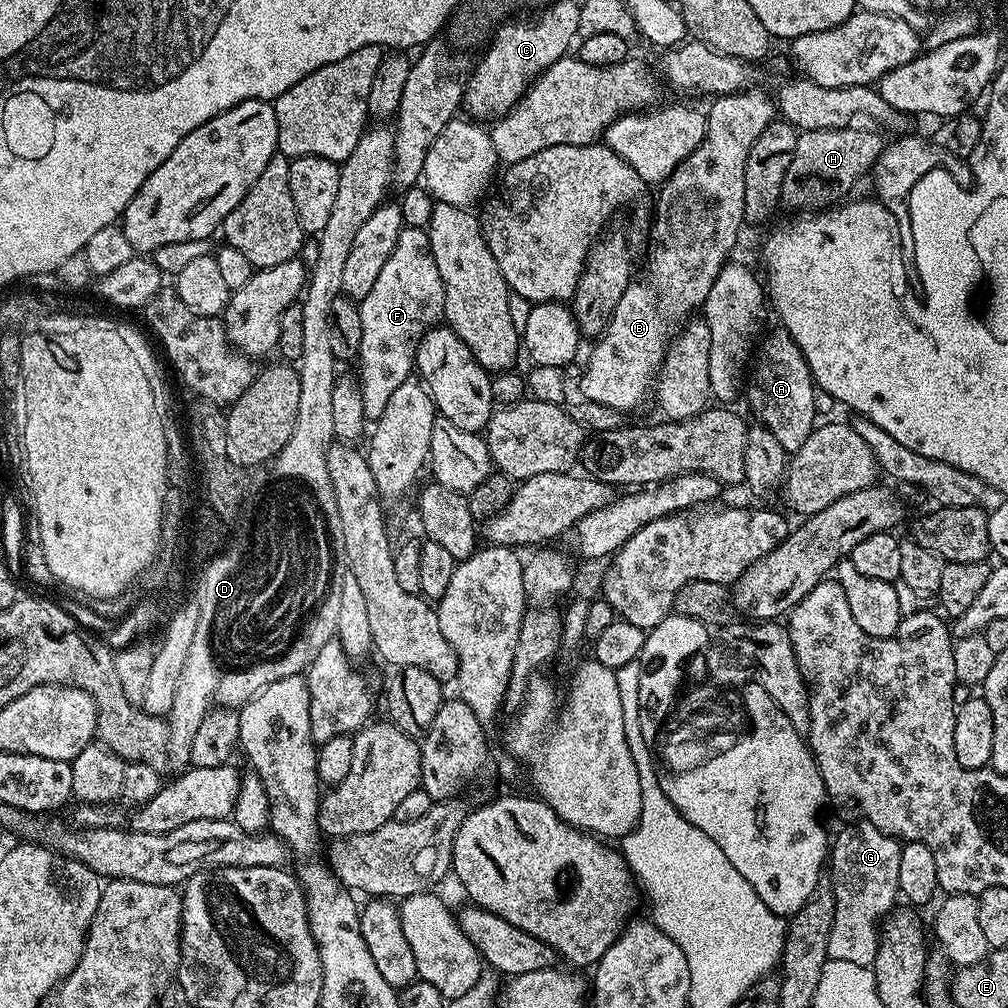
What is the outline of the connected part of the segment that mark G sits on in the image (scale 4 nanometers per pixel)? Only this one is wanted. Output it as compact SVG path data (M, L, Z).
M857 820L847 823L838 836L834 836L830 850L830 872L832 868L832 889L834 890L834 922L831 924L827 942L829 959L848 961L871 967L876 960L879 944L879 929L883 917L897 905L899 899L898 873L901 858L901 843L892 836L878 830L869 820Z

